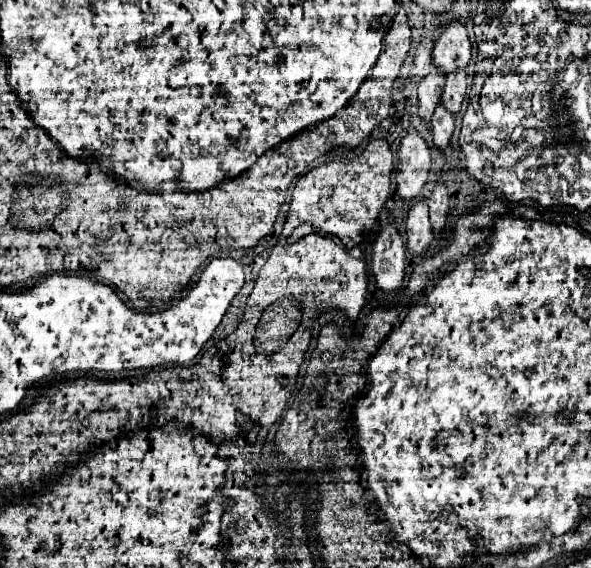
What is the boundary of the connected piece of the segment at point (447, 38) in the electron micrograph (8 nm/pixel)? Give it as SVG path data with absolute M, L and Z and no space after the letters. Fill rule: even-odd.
M452 19L446 25L440 25L438 31L440 35L434 41L434 65L438 65L444 73L464 69L472 53L466 25L460 19Z

